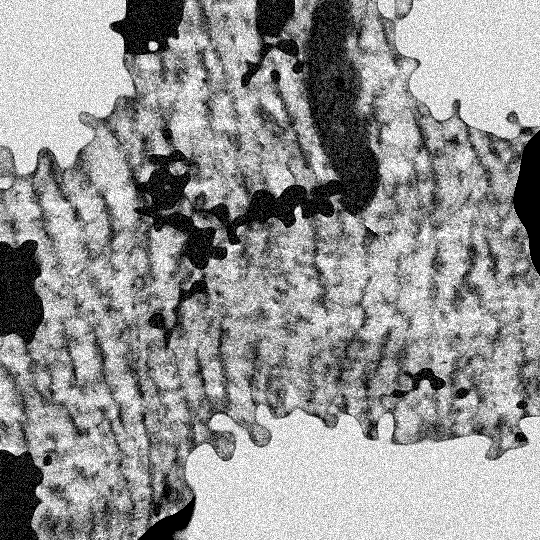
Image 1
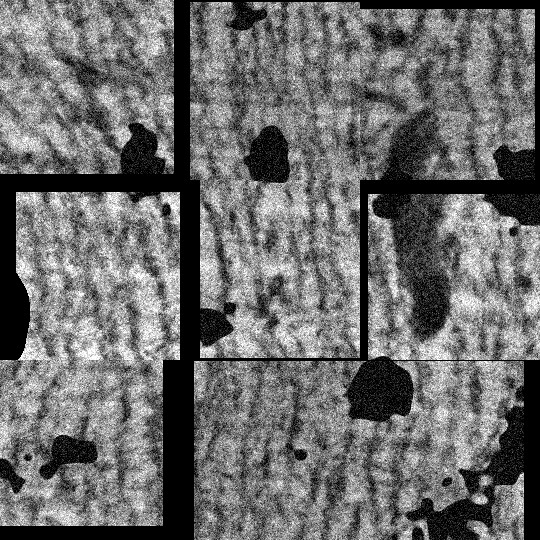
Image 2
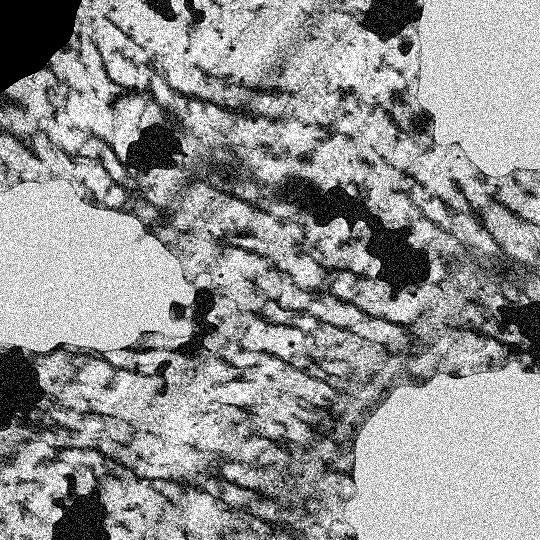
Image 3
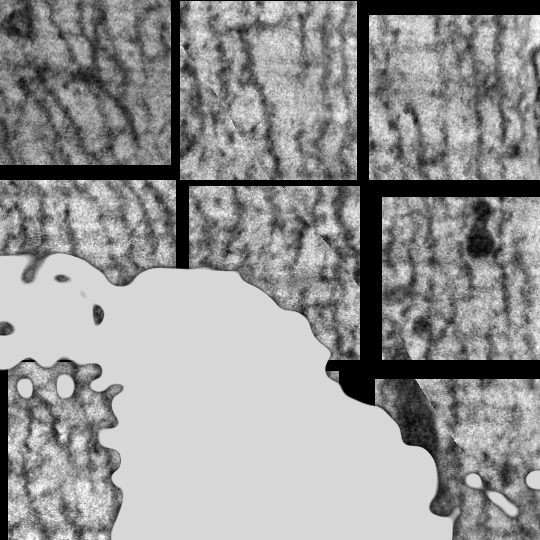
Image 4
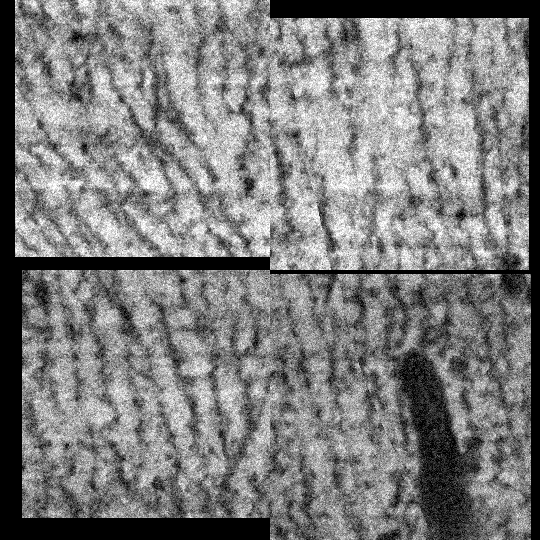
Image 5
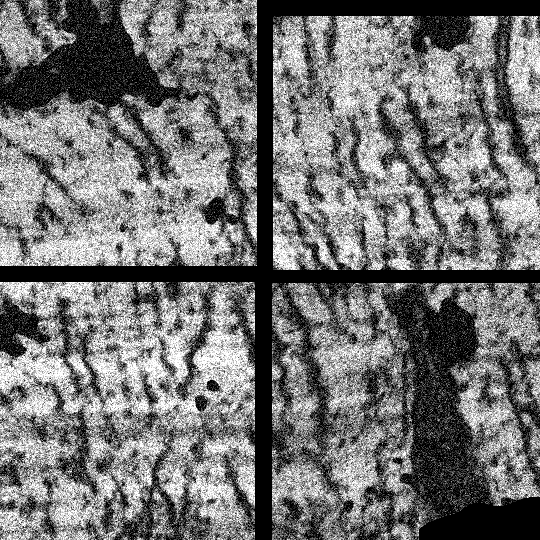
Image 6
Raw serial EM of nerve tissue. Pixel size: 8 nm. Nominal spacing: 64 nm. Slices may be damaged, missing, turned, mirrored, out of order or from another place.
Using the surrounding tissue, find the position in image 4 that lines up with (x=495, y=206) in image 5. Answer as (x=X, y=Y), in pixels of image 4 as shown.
(x=455, y=154)

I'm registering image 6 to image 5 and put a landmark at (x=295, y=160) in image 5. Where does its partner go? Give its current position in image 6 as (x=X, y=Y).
(x=252, y=86)

